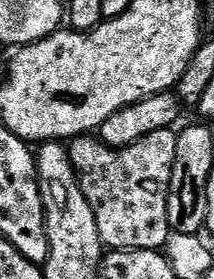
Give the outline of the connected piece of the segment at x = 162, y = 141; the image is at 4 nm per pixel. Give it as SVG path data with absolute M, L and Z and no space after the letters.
M168 127L160 129L156 133L148 133L143 139L127 147L110 147L107 143L103 143L101 138L95 137L93 134L80 135L76 139L69 140L70 160L74 166L74 172L78 174L80 189L84 193L84 197L88 197L88 205L92 205L92 217L96 217L96 229L100 229L103 248L110 251L162 251L165 248L166 240L171 235L170 222L168 221L168 193L172 181L172 165L176 161L177 140L177 134Z

